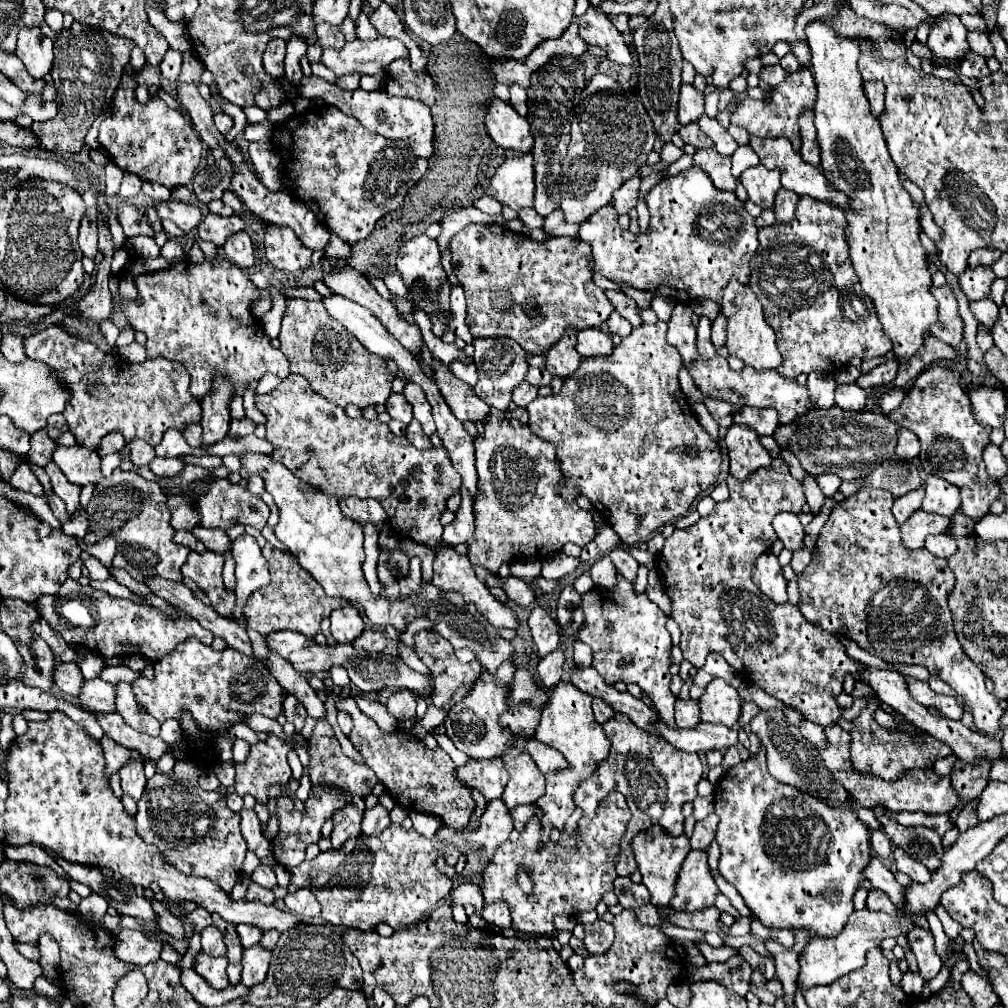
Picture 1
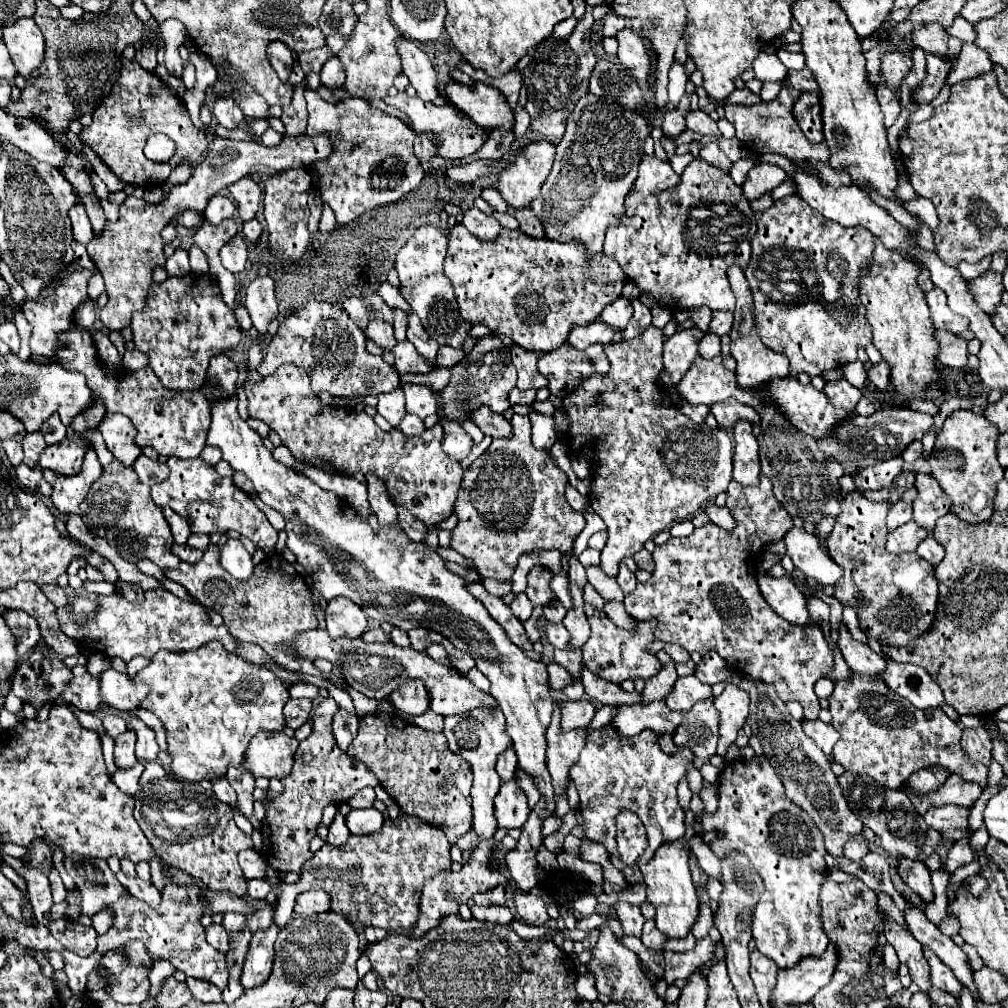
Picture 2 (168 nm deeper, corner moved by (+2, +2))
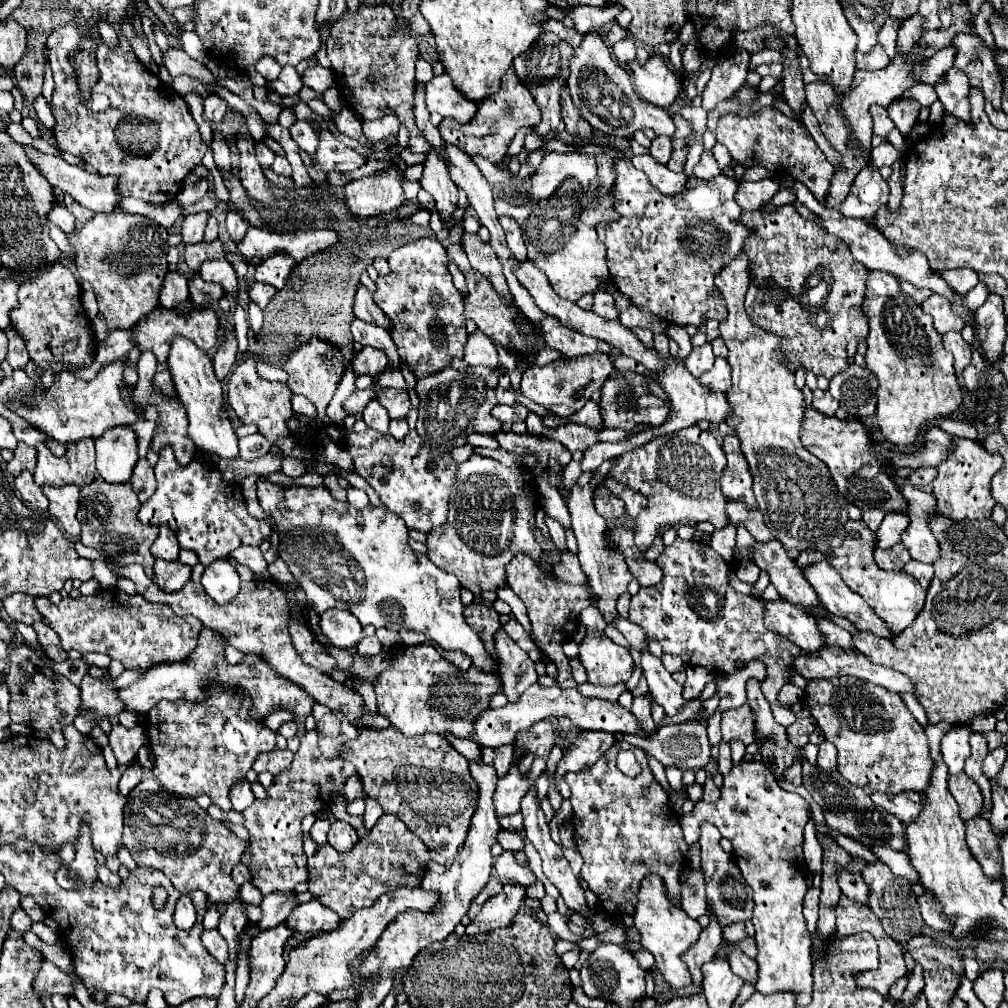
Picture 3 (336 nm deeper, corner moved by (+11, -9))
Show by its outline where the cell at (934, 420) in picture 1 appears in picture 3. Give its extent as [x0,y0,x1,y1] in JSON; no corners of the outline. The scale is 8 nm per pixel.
[933,438,1001,520]

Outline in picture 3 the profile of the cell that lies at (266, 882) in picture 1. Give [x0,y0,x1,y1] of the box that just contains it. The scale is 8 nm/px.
[233,864,251,886]

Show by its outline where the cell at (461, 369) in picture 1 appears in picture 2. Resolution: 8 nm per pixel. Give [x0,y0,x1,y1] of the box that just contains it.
[400,367,452,391]

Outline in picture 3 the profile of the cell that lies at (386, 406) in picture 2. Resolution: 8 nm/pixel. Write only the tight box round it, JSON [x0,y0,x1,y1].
[363,400,389,432]

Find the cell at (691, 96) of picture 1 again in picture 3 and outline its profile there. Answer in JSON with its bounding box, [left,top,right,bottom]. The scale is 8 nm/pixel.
[649,136,673,166]

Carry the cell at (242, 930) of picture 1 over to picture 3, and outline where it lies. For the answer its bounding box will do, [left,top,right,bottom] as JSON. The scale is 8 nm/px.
[259,892,297,928]

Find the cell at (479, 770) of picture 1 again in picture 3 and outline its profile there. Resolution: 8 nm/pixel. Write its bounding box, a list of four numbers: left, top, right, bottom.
[483,744,513,778]

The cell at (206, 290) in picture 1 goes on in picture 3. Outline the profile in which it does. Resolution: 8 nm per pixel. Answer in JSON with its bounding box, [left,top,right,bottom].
[133,308,219,392]

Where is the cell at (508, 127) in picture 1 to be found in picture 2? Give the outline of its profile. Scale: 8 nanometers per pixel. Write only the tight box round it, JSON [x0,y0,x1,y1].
[446,81,514,129]

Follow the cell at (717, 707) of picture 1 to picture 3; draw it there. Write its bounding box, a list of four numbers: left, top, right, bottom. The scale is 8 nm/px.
[721,704,757,746]

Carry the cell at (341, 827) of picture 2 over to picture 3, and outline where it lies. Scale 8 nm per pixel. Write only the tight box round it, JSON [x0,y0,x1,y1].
[311,820,331,846]

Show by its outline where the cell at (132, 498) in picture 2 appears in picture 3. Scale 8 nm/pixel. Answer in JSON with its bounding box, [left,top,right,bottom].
[77,478,159,578]

